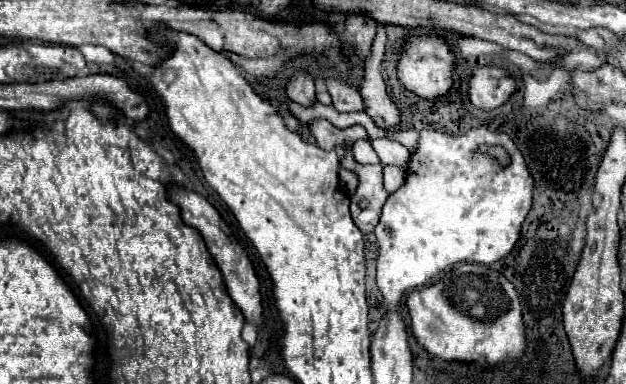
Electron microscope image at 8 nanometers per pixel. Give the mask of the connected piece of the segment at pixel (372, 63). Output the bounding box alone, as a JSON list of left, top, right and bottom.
[360,23,400,129]

